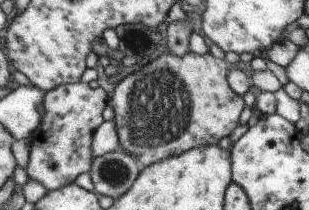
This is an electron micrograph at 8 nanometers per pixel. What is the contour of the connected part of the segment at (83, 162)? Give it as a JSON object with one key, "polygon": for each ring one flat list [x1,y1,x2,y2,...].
{"polygon":[[78,82,64,84,43,94,42,107,44,107,44,123,41,124,40,131,32,135,27,148,27,171,30,180,40,182,47,191,55,190,65,185,74,183,80,173,88,173,93,162,93,151,91,148,93,135,102,125,102,111,108,104,106,92,103,88,92,89,87,83]]}

